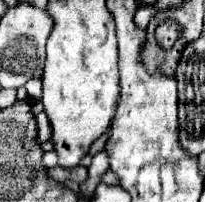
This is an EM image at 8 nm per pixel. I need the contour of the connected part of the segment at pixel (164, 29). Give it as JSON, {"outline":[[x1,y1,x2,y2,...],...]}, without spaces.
{"outline":[[166,18,166,20,162,20,162,22,156,26,158,44,160,44,164,50,170,50,180,36,182,36,182,26,180,26,176,20]]}

